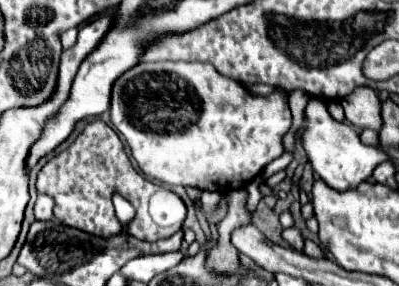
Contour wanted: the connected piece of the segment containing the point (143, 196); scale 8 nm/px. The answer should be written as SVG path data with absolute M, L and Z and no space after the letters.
M103 120L89 122L67 150L51 158L41 168L39 194L47 194L55 200L55 210L53 210L55 218L59 218L67 226L79 228L83 232L91 232L95 236L113 236L121 230L121 222L117 220L115 208L111 204L111 194L115 190L135 206L133 228L127 228L131 236L153 242L179 232L179 226L163 228L153 222L153 218L149 216L147 204L151 194L157 192L157 184L143 178L139 172L135 172L133 164L129 162L123 150L119 136Z

